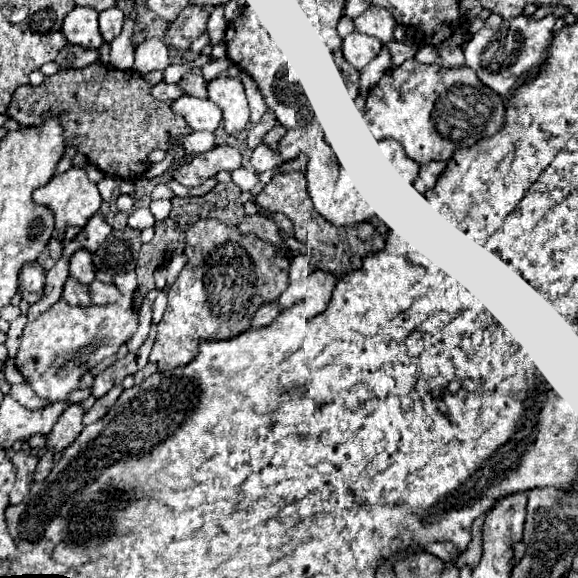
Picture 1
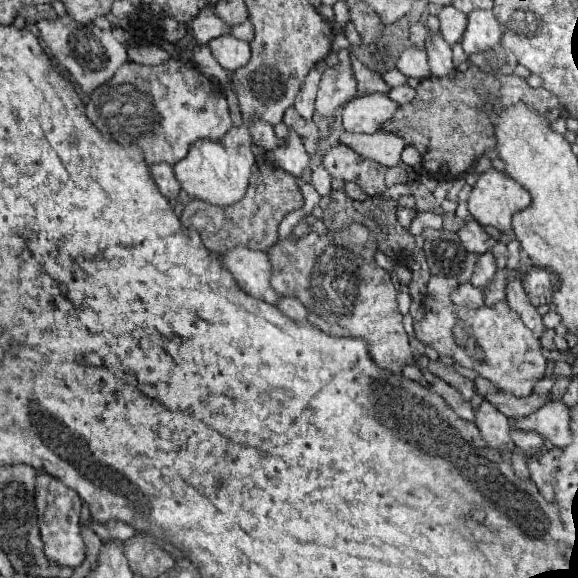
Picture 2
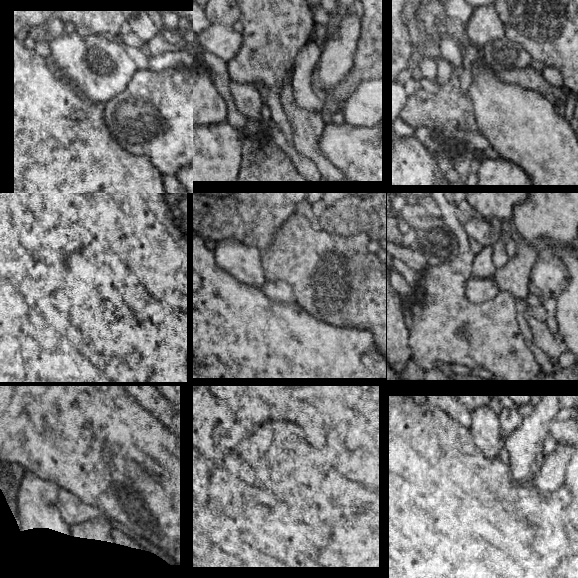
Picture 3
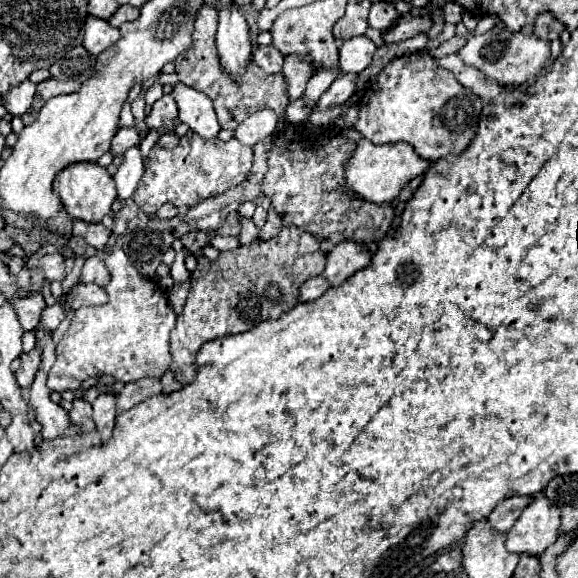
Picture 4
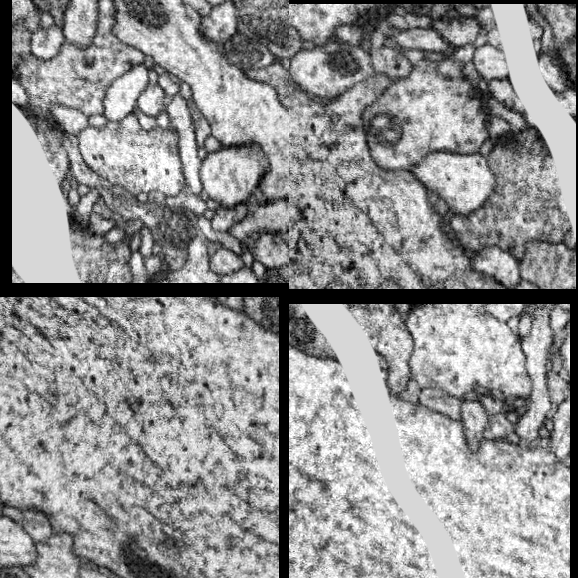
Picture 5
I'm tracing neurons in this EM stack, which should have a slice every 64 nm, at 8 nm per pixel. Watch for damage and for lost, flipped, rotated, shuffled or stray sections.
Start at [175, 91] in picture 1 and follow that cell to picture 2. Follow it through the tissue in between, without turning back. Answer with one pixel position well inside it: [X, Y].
[402, 95]

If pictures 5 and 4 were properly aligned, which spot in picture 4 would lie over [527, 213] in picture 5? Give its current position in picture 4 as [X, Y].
[319, 202]

